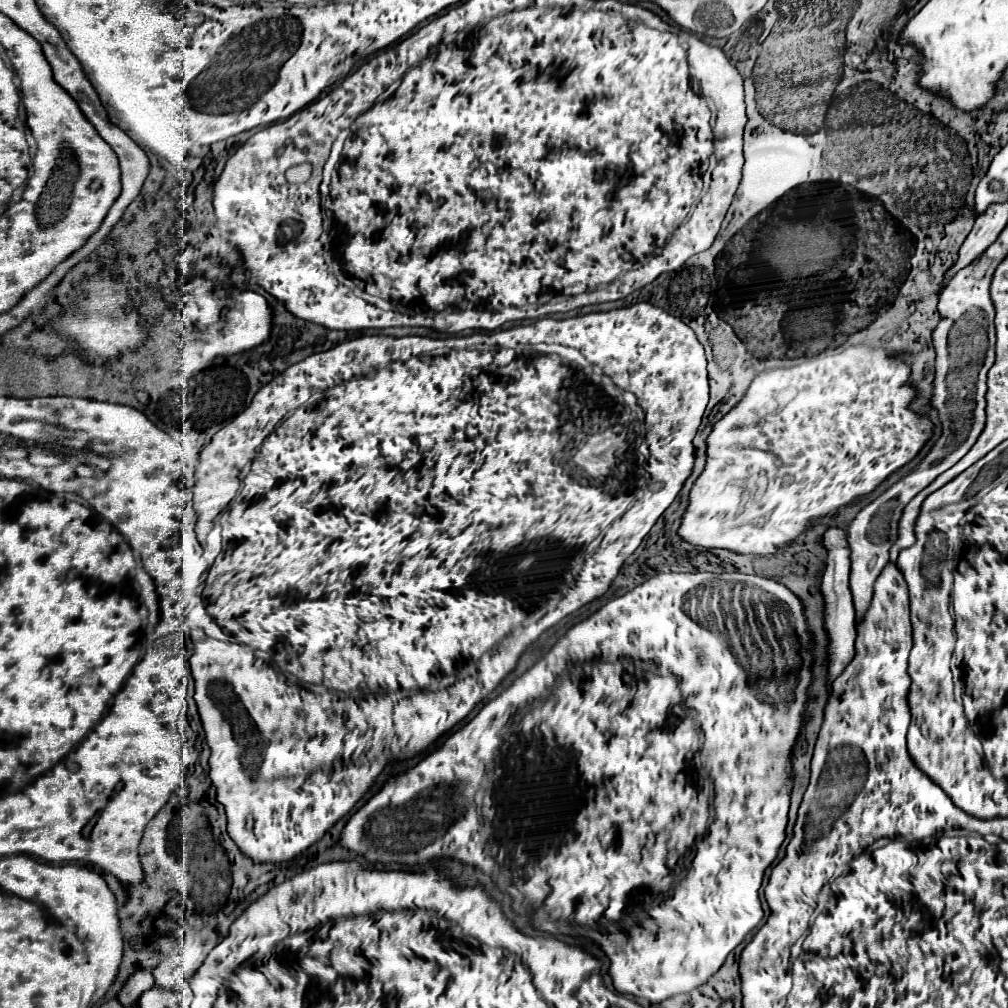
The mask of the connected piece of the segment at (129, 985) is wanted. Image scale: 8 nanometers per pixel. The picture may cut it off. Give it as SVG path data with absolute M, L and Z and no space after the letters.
M139 968L135 974L131 974L127 980L125 980L125 984L123 984L123 988L121 988L121 992L119 992L119 1002L123 1004L123 1006L131 1006L131 1004L135 1004L137 1002L137 998L145 992L145 990L149 990L149 986L153 986L155 984L155 978L153 978L153 972L151 972L151 968Z

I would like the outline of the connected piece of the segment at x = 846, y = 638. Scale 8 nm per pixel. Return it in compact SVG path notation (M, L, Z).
M829 528L825 532L825 546L829 550L827 554L827 568L821 580L821 590L825 594L825 602L827 602L827 616L825 616L825 628L829 632L829 654L831 654L831 664L829 664L829 674L831 680L835 678L835 674L841 674L845 662L853 656L853 642L855 642L855 608L853 608L853 598L851 598L851 590L849 590L849 568L851 568L851 560L849 560L849 546L847 546L847 538L845 532L839 528Z

